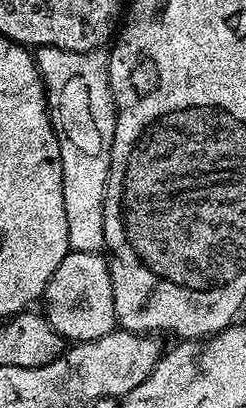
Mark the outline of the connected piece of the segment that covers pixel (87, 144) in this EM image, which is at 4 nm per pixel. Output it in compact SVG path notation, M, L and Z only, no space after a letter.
M38 47L35 51L37 68L41 70L41 80L45 83L45 97L49 100L49 119L59 141L59 153L63 165L63 210L67 213L67 241L70 251L79 253L101 253L105 251L105 230L103 229L103 209L105 208L105 182L109 176L111 165L111 145L115 137L115 121L117 120L117 106L113 104L113 94L109 84L109 51L98 49L95 51L68 51L58 47Z

